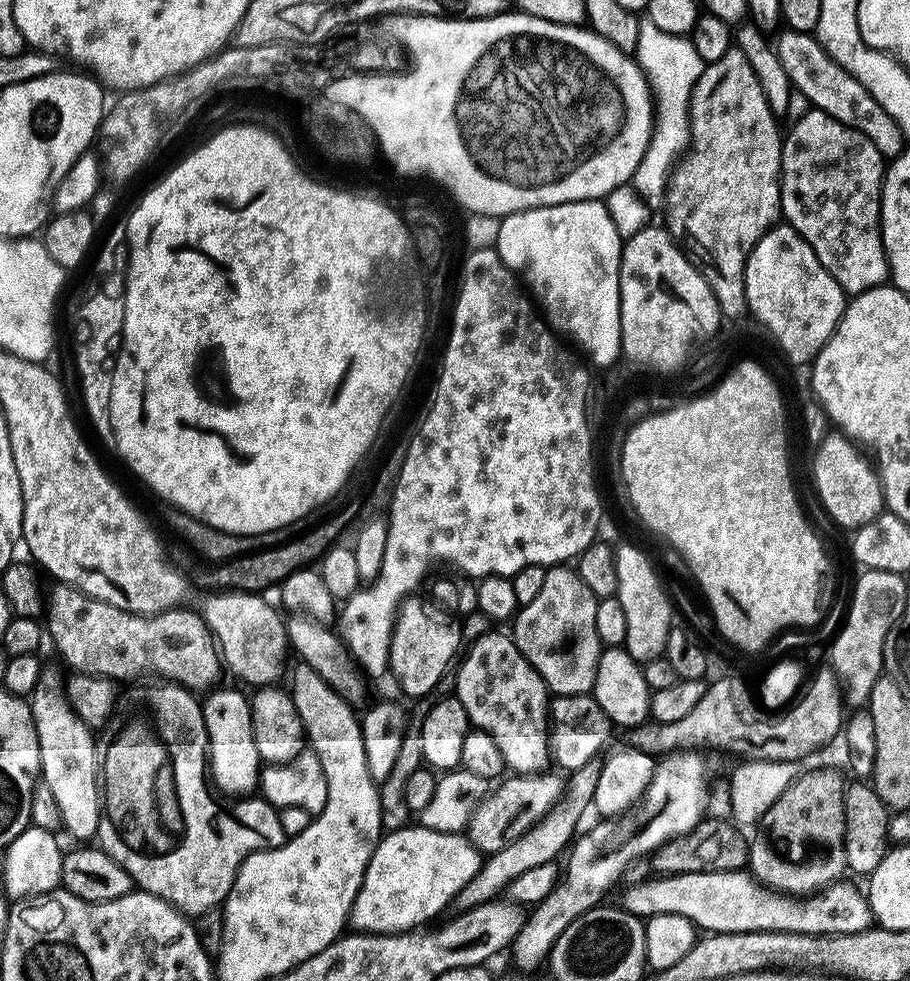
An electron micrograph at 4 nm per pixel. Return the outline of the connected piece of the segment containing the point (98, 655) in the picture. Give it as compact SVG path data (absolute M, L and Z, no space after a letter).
M57 583L52 597L46 600L46 632L56 643L60 656L66 663L80 674L95 674L113 682L128 680L131 676L140 676L144 668L156 676L165 676L173 680L174 685L184 690L209 689L214 680L222 673L222 661L219 651L204 623L199 611L187 612L184 606L177 606L166 612L157 612L154 616L141 616L135 612L127 612L121 608L110 606L101 600L93 600L76 588Z

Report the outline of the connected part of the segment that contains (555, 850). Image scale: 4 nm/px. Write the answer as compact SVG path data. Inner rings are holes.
M594 759L586 762L586 766L575 769L571 773L572 778L567 779L564 795L557 800L555 807L548 816L540 822L539 826L524 832L522 836L512 840L506 847L493 851L489 855L491 857L489 859L487 857L483 861L480 872L456 896L455 905L459 905L459 909L467 910L479 904L491 903L497 897L495 895L499 891L501 893L513 878L524 874L531 867L548 864L557 859L556 856L562 848L564 846L566 848L577 835L576 823L579 822L580 815L592 804L600 766L601 761Z

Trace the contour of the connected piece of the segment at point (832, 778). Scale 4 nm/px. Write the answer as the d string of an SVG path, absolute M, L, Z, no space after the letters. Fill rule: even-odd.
M813 768L805 774L797 775L788 788L766 810L762 818L762 828L772 828L771 843L786 842L784 858L796 863L804 854L804 882L794 884L798 888L798 896L813 893L815 882L831 885L839 881L846 872L844 834L845 834L845 783L833 769Z

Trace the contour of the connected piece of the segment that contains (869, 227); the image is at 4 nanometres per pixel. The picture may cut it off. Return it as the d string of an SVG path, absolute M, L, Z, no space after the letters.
M813 107L808 110L805 116L800 116L792 124L792 129L787 129L786 135L782 140L780 149L780 210L783 219L792 227L796 233L803 238L814 250L818 262L822 262L824 269L838 282L840 289L845 294L859 294L869 292L871 288L879 288L889 279L888 256L884 252L884 239L880 237L880 192L884 188L884 174L886 171L886 160L881 156L874 142L860 132L859 128L850 125L844 125L836 121L834 117L828 116L822 110Z

